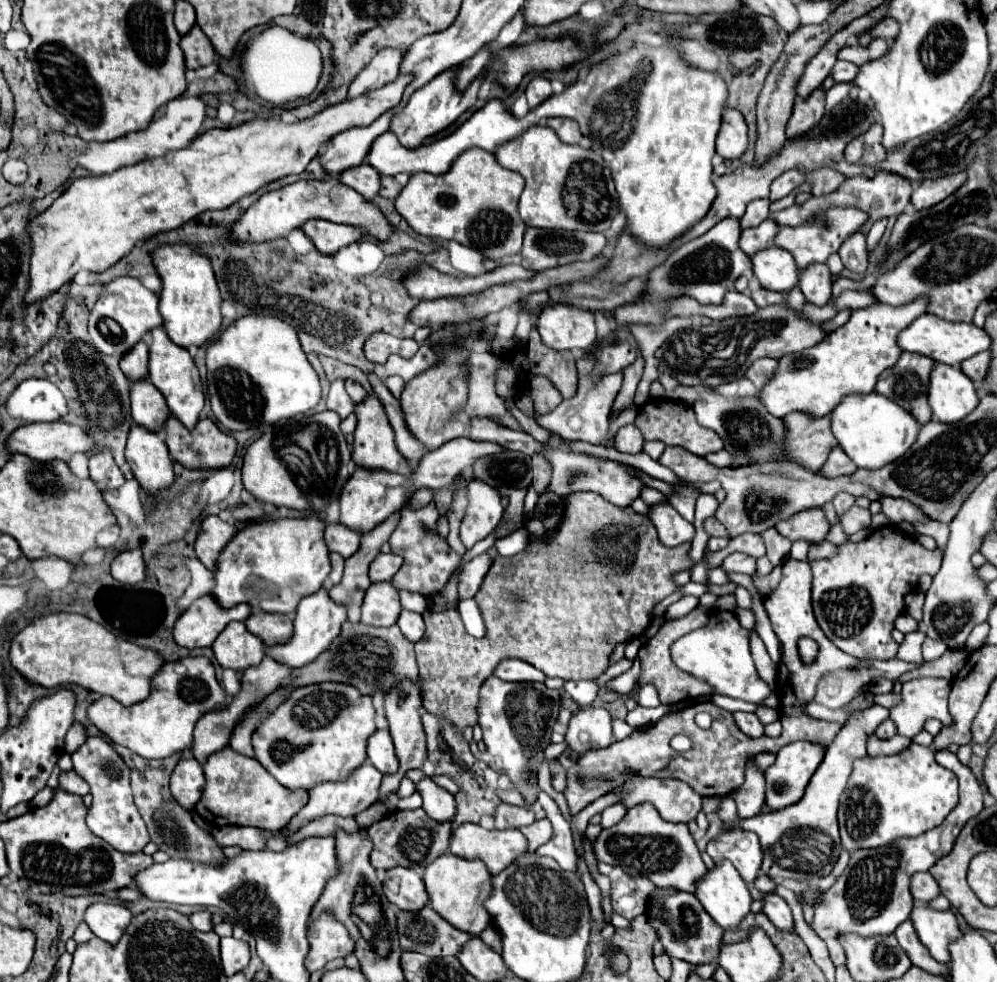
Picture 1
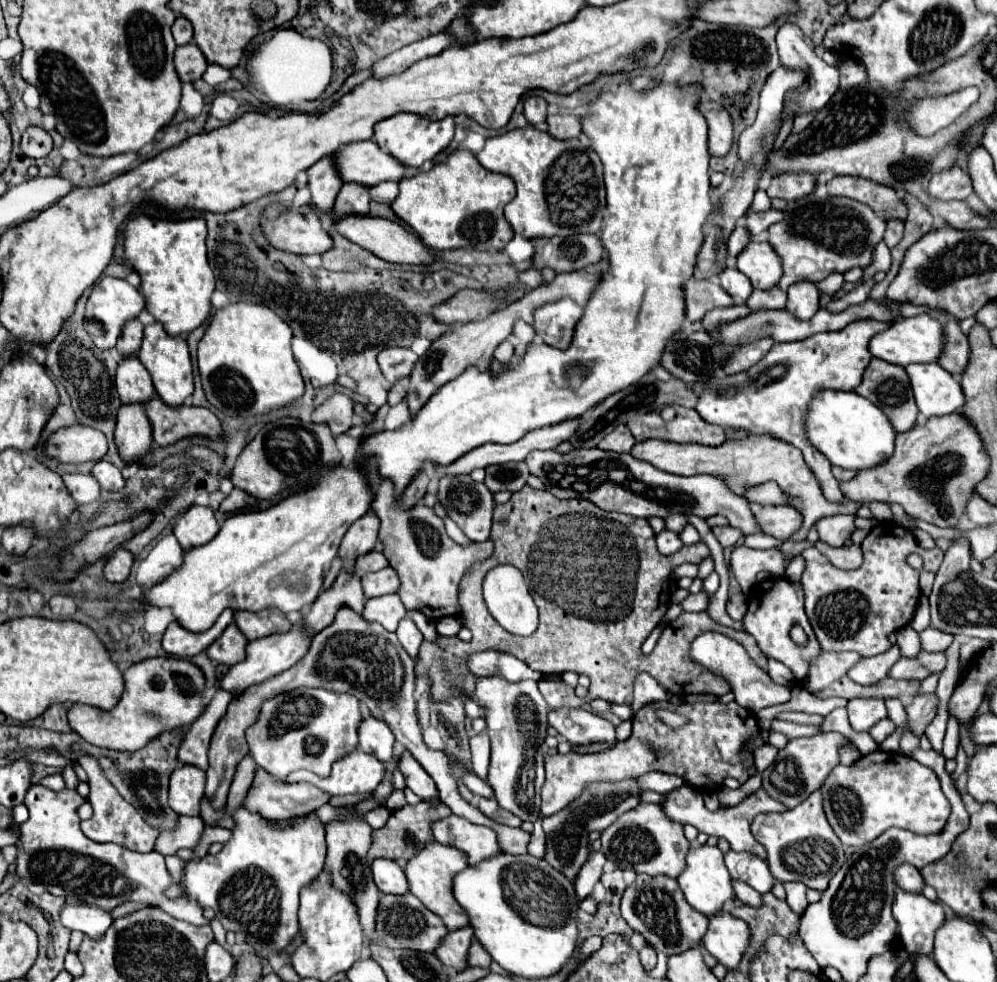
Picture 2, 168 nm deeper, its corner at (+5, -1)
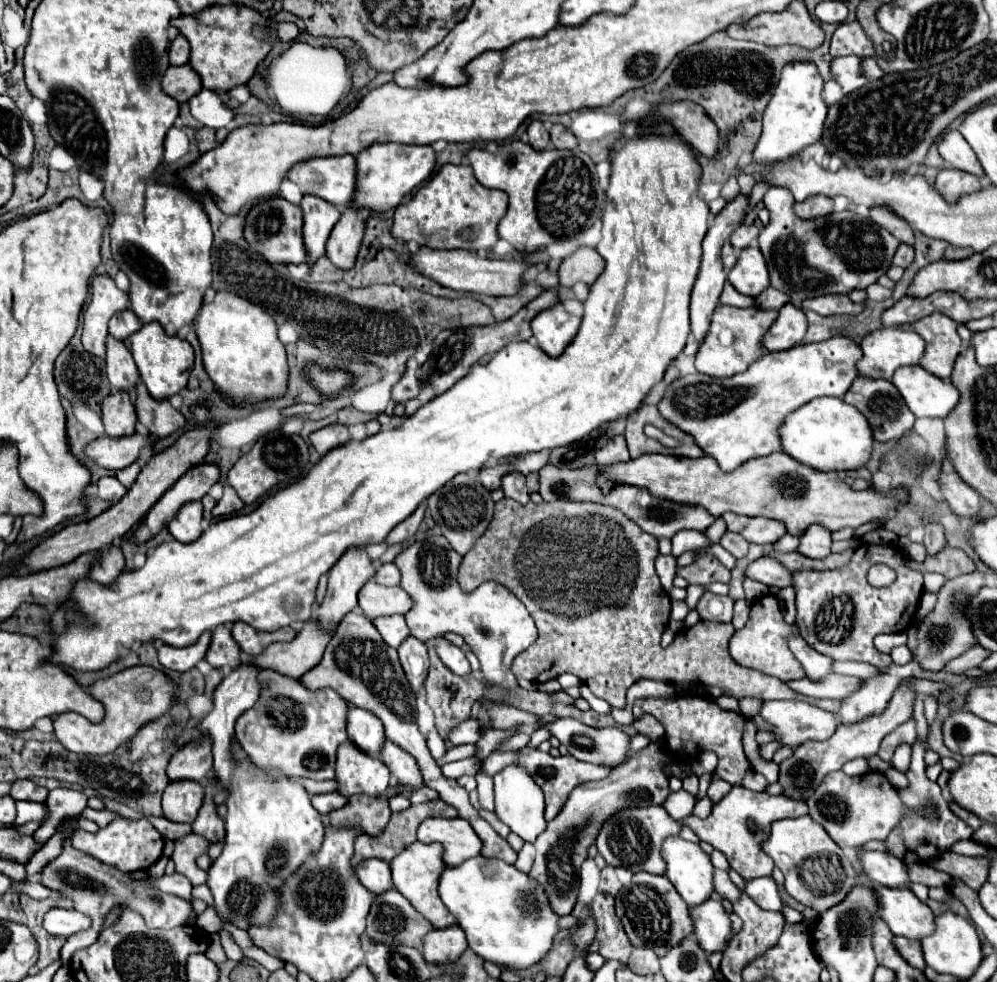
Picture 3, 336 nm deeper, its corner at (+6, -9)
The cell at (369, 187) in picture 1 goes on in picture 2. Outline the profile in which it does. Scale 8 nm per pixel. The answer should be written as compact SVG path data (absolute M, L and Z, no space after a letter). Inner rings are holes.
M345 182L337 194L337 214L367 214L369 212L369 188L357 186L357 182Z

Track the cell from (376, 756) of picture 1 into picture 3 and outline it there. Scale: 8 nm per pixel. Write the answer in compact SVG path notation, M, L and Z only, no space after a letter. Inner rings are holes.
M350 706L348 708L348 736L350 740L364 750L370 756L378 756L380 754L380 746L386 740L382 722L368 710L358 708L358 706Z

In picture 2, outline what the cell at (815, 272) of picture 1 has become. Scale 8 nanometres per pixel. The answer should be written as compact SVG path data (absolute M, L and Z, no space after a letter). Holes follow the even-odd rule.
M797 282L787 290L787 310L801 320L809 320L819 310L819 290L811 282Z

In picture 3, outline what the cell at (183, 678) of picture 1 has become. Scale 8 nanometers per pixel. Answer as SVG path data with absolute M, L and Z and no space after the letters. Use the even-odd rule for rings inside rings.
M134 666L126 668L110 678L100 678L94 684L88 686L88 694L104 704L104 720L98 724L92 724L80 714L66 712L54 718L54 734L58 742L70 750L80 754L110 754L114 752L122 742L132 738L138 728L142 728L146 722L162 716L174 702L174 682L170 682L162 672L150 668L150 666Z

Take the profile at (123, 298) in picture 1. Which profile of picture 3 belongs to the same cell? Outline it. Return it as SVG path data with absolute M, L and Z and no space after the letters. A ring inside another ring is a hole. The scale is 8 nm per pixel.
M110 276L92 278L92 296L84 310L82 344L94 356L104 356L104 340L108 336L108 320L114 312L128 308L128 294L118 290Z

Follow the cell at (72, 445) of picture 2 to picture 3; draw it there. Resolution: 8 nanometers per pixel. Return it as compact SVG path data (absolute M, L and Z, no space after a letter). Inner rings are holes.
M138 432L124 438L102 436L86 446L86 454L102 468L122 470L134 464L146 446L154 446L154 438L142 436Z

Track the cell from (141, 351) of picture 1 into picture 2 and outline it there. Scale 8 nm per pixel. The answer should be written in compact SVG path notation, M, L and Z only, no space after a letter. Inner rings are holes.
M133 320L125 326L125 330L117 342L117 350L119 350L121 358L137 356L141 342L143 342L143 324L139 320Z

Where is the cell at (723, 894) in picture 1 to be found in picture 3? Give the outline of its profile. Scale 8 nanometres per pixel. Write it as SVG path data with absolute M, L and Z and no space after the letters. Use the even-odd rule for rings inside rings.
M680 836L664 840L662 858L666 862L666 876L684 898L688 906L698 906L714 894L710 856L694 842L686 842Z

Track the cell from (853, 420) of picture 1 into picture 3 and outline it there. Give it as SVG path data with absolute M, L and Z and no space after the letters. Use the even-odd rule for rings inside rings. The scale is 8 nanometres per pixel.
M814 398L812 402L800 406L782 422L780 430L782 452L794 460L820 470L820 472L842 472L856 470L866 464L872 452L872 428L866 418L850 404L840 398Z

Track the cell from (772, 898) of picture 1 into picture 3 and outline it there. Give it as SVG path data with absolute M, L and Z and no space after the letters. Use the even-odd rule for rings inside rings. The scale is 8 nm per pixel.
M714 870L714 890L716 890L722 898L726 898L726 900L730 900L730 902L734 902L734 900L740 896L740 890L732 884L728 872L724 872L724 870Z

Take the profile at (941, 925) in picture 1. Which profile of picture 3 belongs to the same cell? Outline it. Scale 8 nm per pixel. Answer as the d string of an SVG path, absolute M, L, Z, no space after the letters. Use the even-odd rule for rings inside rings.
M872 884L878 896L878 916L890 926L892 934L922 940L934 932L934 914L906 886L888 888Z

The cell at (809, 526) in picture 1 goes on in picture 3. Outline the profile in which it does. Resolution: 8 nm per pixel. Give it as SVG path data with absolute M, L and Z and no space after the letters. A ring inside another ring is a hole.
M726 512L724 522L730 532L742 534L748 542L754 544L774 544L778 538L786 534L786 528L778 520L768 520L768 518L750 518L750 516L738 516L732 512Z

